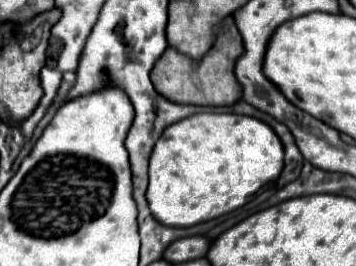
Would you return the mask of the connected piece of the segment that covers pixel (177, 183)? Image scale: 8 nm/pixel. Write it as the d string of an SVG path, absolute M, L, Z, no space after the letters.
M195 113L159 137L149 161L147 201L153 217L169 227L191 227L225 215L271 189L283 171L283 143L263 121L235 113Z

